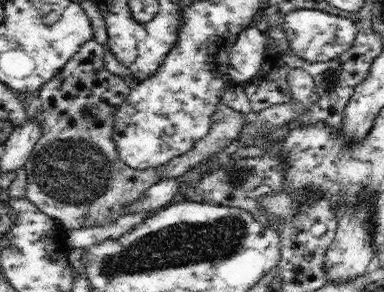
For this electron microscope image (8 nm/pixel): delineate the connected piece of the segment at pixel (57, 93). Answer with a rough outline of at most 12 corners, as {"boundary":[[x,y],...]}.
{"boundary":[[95,38],[40,88],[26,197],[65,229],[159,181],[113,140],[132,89]]}

